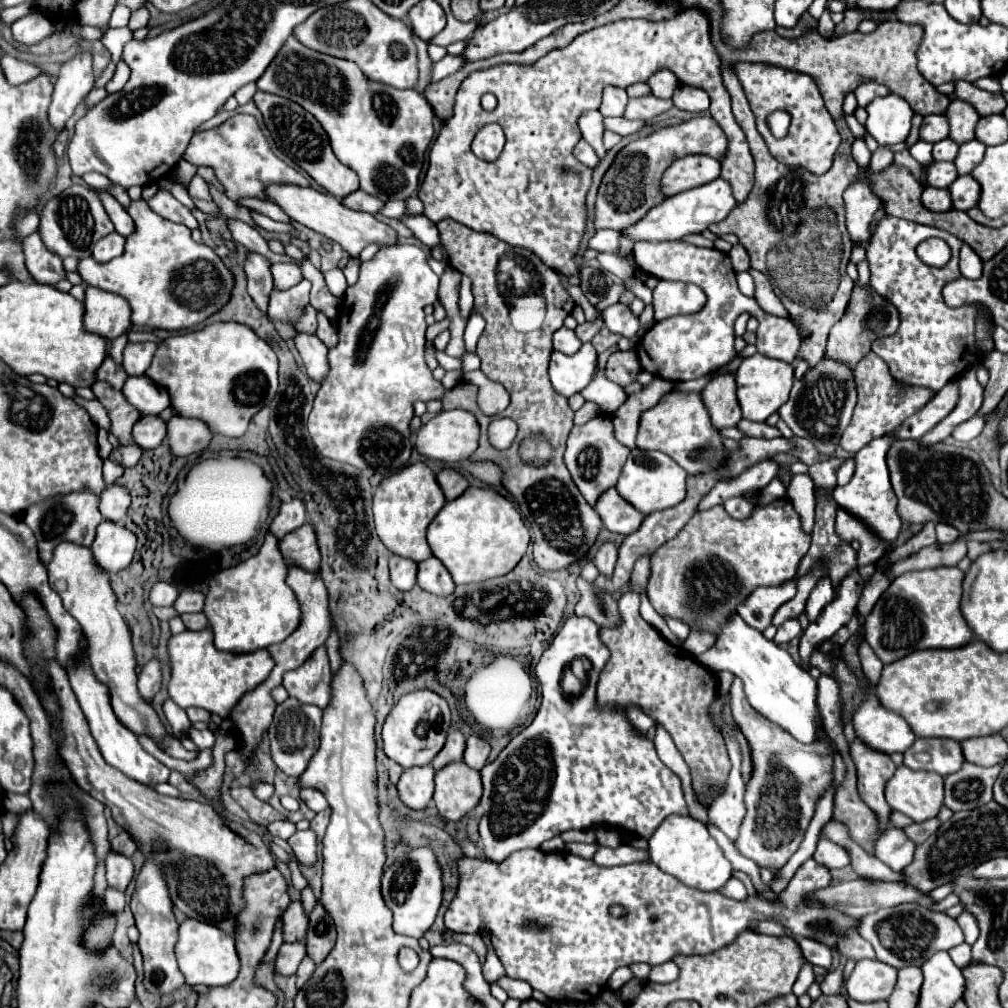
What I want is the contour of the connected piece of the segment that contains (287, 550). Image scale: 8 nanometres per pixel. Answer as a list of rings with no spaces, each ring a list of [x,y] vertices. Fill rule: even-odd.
[[[303,524],[301,528],[295,528],[285,536],[285,540],[279,542],[281,554],[285,556],[285,562],[289,566],[289,560],[297,560],[301,568],[309,568],[309,572],[319,570],[321,564],[321,552],[317,546],[317,532],[311,528],[313,524]]]

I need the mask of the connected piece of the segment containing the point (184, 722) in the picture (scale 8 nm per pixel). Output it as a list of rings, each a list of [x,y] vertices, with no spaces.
[[[168,699],[163,705],[163,712],[171,726],[174,736],[180,738],[185,735],[191,726],[186,711],[171,699]]]

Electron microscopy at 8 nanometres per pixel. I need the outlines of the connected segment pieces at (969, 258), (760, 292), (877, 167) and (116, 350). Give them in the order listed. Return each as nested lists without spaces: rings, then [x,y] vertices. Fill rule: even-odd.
[[[963,244],[959,253],[959,268],[961,274],[968,279],[978,279],[983,272],[983,260],[975,254],[975,250]]]
[[[750,268],[748,272],[753,276],[753,280],[755,280],[755,300],[757,300],[757,304],[759,304],[765,312],[769,312],[769,314],[773,314],[773,316],[787,316],[781,300],[773,294],[773,288],[771,288],[769,278],[753,268]]]
[[[877,148],[875,152],[873,152],[873,158],[871,158],[871,164],[869,164],[869,168],[873,170],[873,172],[881,172],[881,168],[887,168],[891,162],[893,162],[893,150],[889,150],[889,148]]]
[[[127,332],[121,334],[121,336],[117,336],[117,338],[113,340],[113,344],[111,344],[111,352],[109,352],[113,360],[121,362],[121,356],[123,356],[123,348],[125,348],[125,344],[127,344]]]

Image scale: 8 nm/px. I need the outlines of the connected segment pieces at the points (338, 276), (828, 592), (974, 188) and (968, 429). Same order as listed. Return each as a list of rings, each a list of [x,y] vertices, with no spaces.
[[[335,268],[335,270],[325,272],[323,276],[325,276],[325,282],[327,282],[327,286],[329,286],[331,294],[333,294],[333,296],[337,296],[337,298],[341,298],[341,296],[345,294],[345,290],[347,290],[347,282],[345,282],[343,272],[341,272],[339,268]]]
[[[825,578],[825,580],[821,580],[821,584],[817,584],[817,588],[815,588],[815,590],[811,592],[811,596],[809,596],[809,604],[807,604],[807,608],[805,608],[809,622],[815,622],[817,616],[819,616],[819,612],[823,610],[823,606],[829,604],[831,600],[833,600],[833,586],[831,586],[831,582]]]
[[[967,174],[967,176],[959,176],[959,178],[949,186],[949,192],[951,192],[951,196],[953,196],[953,208],[965,212],[965,210],[977,206],[981,186],[977,184],[977,180],[975,180],[971,174]]]
[[[977,416],[975,418],[969,418],[967,422],[963,422],[963,424],[959,424],[955,428],[953,438],[959,440],[959,442],[971,442],[973,438],[977,438],[981,434],[983,426],[985,426],[985,420],[983,418],[977,418]]]

